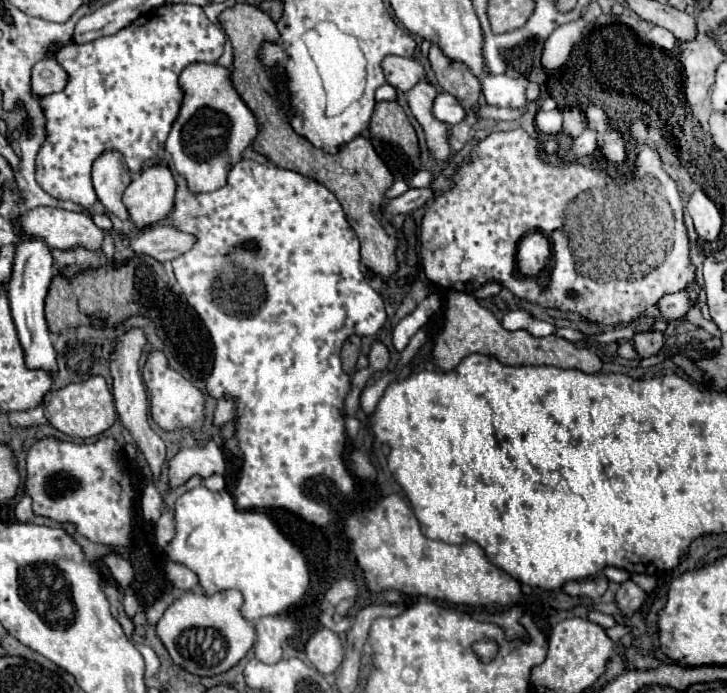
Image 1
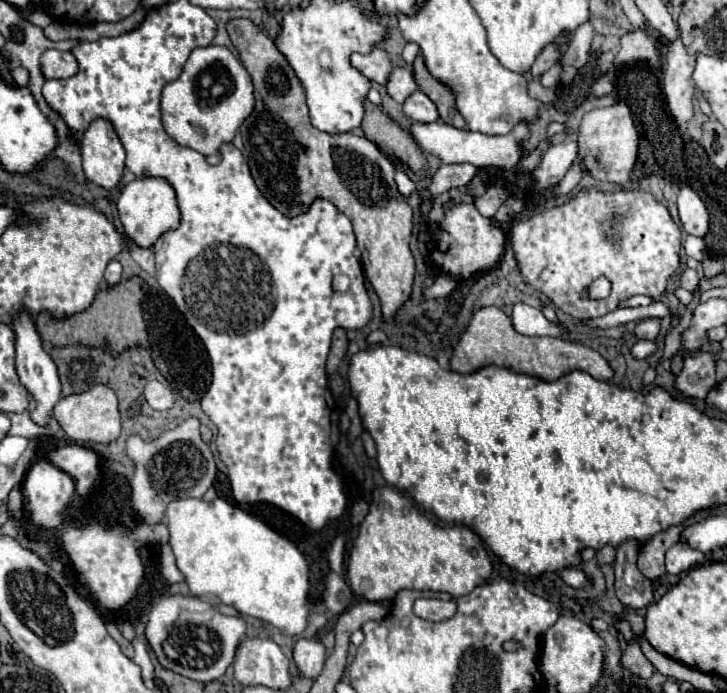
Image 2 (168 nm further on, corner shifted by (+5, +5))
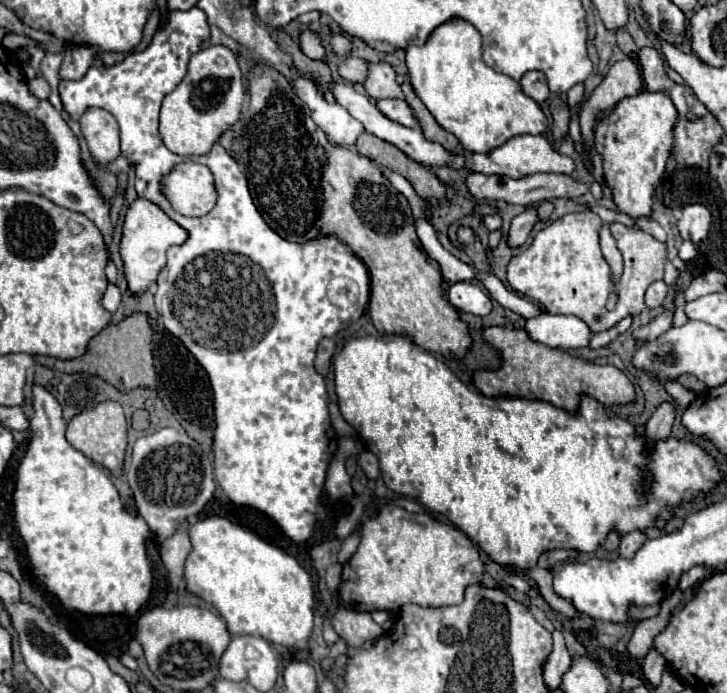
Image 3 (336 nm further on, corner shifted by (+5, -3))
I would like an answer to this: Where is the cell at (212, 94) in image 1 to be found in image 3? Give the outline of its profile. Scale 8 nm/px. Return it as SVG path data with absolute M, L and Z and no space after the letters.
M214 45L190 57L188 73L180 85L164 97L160 109L160 137L178 155L204 155L240 119L244 103L242 71L234 53L224 45Z

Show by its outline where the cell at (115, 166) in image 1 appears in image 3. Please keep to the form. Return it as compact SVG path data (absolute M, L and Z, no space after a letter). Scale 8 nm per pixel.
M98 107L88 109L80 117L80 129L96 165L102 167L106 163L112 163L120 155L118 123L108 111Z

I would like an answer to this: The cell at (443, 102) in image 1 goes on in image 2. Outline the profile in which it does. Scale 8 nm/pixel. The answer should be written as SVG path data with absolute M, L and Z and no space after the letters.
M414 91L414 93L402 103L402 111L404 111L412 121L422 121L422 123L438 121L438 111L434 109L434 103L432 103L422 91Z

